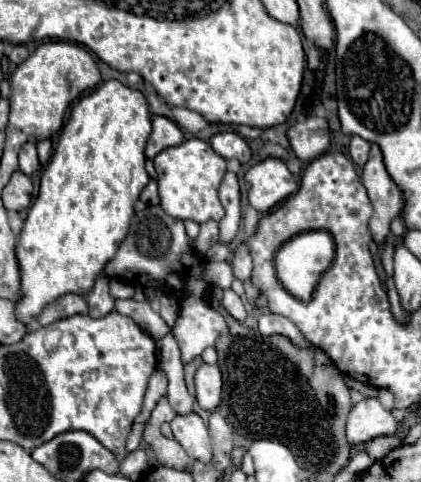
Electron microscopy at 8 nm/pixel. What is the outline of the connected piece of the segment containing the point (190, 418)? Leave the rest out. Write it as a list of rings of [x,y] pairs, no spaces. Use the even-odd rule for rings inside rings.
[[[186,413],[186,415],[176,415],[170,421],[170,427],[174,431],[174,439],[184,447],[184,451],[200,461],[210,461],[212,459],[212,449],[210,449],[210,437],[208,429],[198,413]]]

